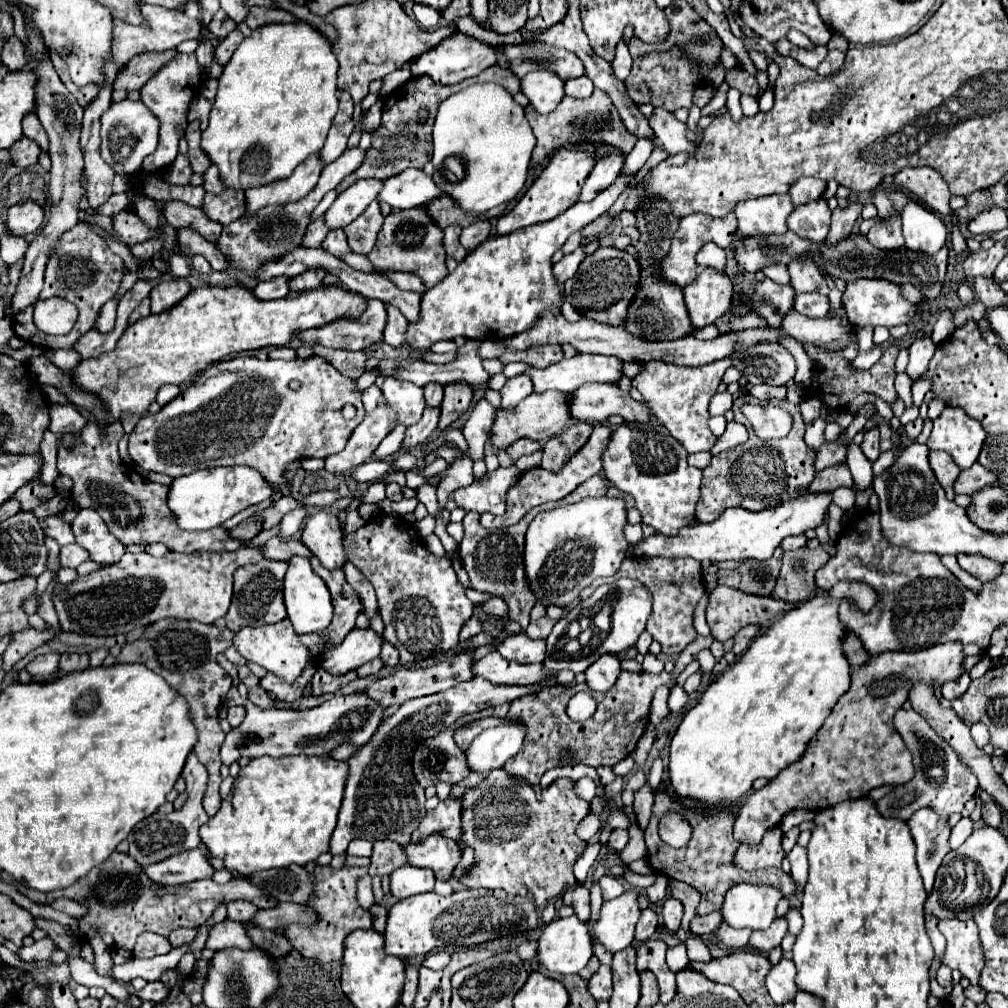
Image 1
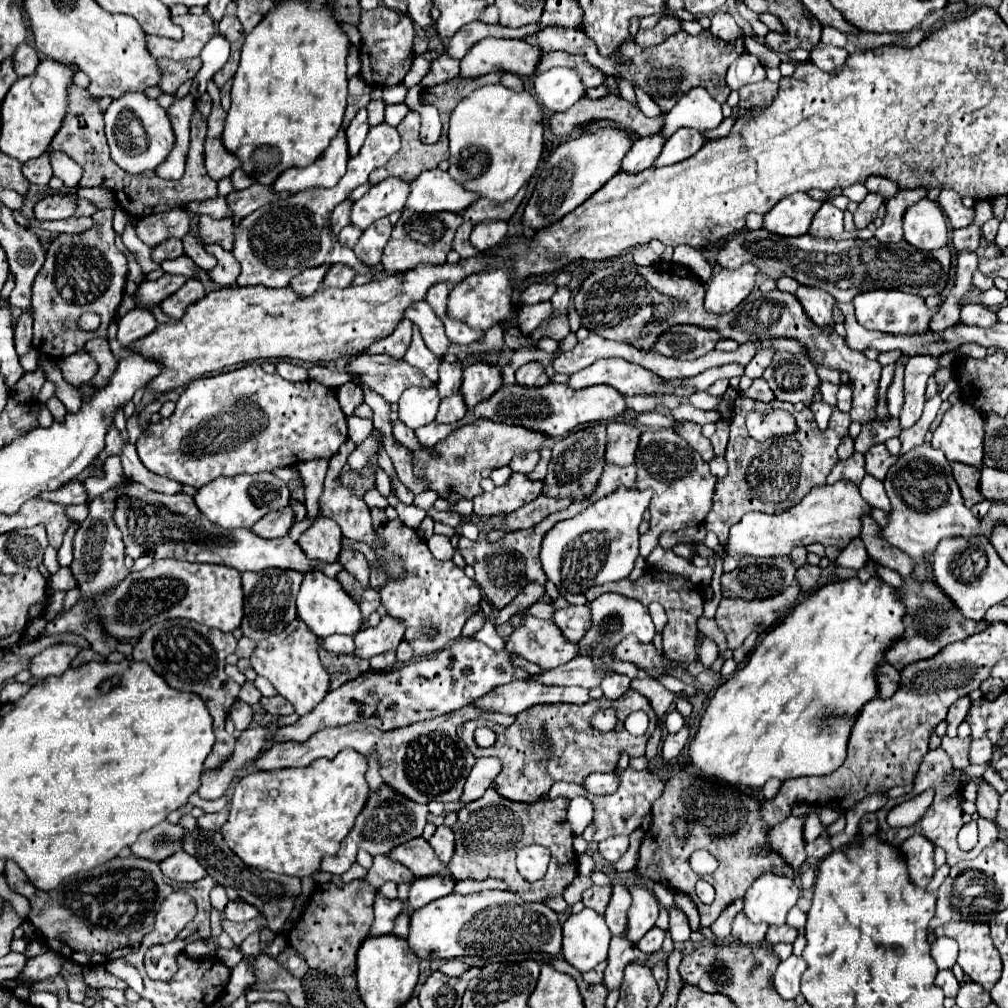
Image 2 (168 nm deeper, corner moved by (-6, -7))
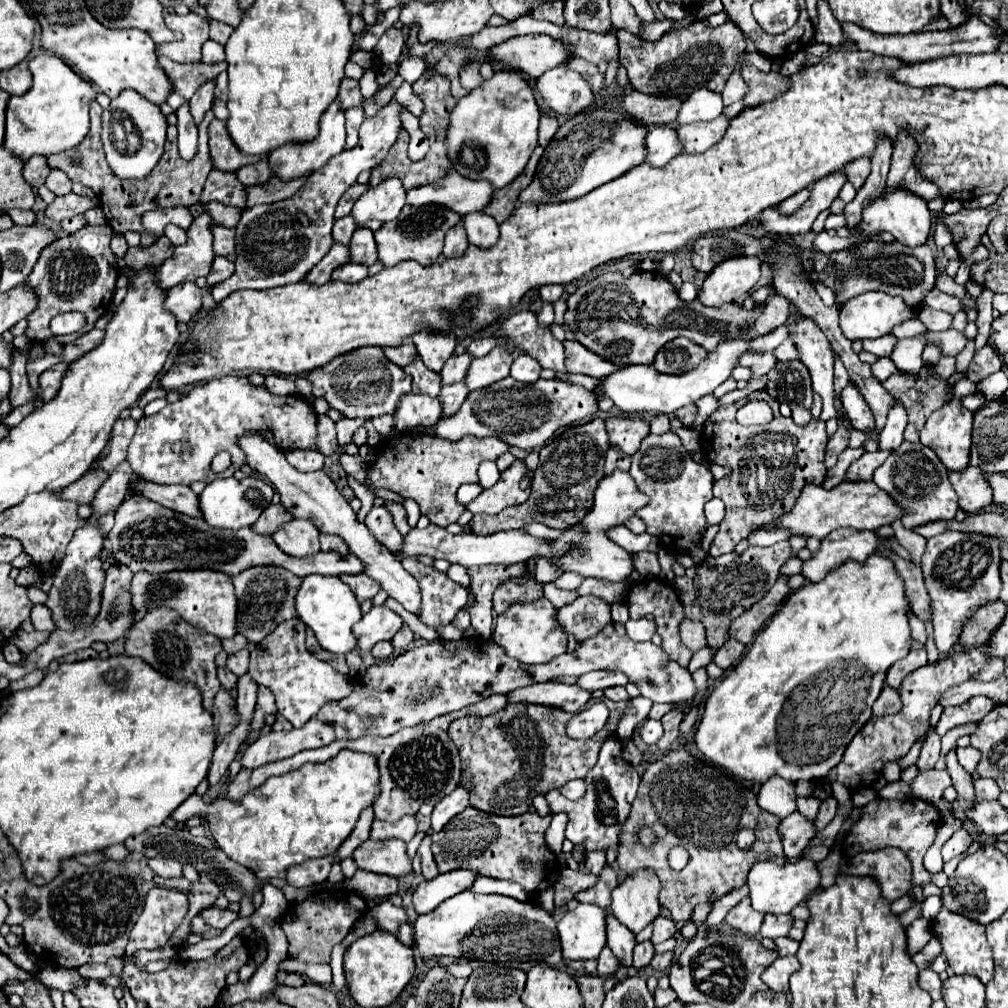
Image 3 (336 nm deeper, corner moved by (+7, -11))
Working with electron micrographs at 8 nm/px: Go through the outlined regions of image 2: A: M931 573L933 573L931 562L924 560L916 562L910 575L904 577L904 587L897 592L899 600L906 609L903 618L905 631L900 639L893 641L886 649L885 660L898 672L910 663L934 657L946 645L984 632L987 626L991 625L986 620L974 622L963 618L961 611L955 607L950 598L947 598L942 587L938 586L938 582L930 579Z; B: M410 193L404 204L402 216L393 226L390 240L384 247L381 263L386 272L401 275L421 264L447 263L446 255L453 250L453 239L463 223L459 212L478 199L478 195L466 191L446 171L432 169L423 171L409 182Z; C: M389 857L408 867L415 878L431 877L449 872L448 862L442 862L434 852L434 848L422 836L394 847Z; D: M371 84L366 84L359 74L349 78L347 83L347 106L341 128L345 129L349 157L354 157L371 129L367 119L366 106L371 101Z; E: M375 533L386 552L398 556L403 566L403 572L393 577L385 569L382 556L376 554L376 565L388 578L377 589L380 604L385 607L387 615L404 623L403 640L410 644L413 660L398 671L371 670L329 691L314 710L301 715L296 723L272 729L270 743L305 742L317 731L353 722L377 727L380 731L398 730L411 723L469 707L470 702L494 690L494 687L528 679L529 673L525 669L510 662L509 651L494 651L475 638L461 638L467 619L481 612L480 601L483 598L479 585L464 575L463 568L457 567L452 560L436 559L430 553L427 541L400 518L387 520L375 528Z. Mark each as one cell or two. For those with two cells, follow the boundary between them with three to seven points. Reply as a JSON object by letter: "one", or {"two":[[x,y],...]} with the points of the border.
{"A":"one","B":{"two":[[403,210],[408,209],[418,212],[450,210],[458,213]]},"C":"one","D":{"two":[[365,108],[362,108],[351,119],[345,130]]},"E":{"two":[[460,637],[456,642],[434,654],[413,660]]}}

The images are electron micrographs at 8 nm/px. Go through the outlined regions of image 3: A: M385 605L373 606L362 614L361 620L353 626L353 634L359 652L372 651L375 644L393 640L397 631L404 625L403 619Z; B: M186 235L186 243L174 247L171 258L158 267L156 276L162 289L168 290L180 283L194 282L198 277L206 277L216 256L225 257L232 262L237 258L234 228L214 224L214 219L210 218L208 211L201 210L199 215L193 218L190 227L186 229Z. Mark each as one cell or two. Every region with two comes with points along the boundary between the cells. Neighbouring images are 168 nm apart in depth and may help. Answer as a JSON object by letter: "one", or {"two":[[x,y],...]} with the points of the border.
{"A":"one","B":{"two":[[214,224],[211,228],[212,248],[216,255]]}}

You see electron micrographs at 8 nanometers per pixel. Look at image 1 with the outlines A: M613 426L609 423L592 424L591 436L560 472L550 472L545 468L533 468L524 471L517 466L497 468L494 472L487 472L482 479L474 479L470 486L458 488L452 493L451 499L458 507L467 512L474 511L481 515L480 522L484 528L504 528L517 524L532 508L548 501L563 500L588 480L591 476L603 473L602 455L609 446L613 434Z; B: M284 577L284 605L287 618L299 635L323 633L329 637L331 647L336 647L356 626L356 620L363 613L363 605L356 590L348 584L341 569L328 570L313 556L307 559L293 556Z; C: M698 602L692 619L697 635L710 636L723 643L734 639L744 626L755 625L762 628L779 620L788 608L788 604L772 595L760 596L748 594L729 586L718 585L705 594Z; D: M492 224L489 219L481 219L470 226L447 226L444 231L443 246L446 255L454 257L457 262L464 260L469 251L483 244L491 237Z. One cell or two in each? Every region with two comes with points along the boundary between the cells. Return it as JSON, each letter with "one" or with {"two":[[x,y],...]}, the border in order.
{"A":{"two":[[523,473],[507,492],[505,509],[500,514],[490,511],[484,511],[480,514]]},"B":{"two":[[309,559],[312,569],[325,581],[333,606],[331,622],[323,632]]},"C":{"two":[[710,593],[704,615],[709,631],[712,634]]},"D":{"two":[[462,227],[458,239],[469,250]]}}

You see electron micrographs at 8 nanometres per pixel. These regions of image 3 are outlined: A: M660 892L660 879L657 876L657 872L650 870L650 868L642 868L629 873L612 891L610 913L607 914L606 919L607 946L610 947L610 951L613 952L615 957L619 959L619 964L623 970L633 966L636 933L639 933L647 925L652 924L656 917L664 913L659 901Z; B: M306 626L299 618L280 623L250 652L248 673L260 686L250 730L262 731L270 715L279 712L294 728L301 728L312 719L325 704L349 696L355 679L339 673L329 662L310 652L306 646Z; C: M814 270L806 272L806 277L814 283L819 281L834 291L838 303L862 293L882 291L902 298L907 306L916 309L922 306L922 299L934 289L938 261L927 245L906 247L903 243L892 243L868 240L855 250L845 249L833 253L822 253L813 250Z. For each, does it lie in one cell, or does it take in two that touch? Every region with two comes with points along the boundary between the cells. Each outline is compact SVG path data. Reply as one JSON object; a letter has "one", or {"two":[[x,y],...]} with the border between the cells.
{"A":{"two":[[610,913],[623,923],[635,934]]},"B":{"two":[[260,686],[264,685],[272,693],[278,711]]},"C":"one"}

